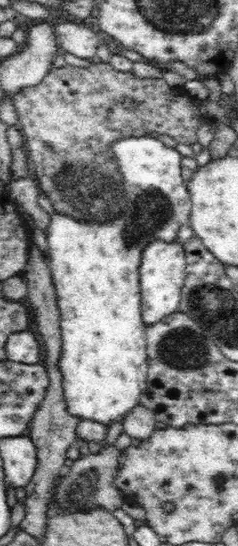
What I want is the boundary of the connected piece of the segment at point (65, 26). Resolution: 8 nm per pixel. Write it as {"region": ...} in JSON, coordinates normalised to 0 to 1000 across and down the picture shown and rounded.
{"region":[[[277,38],[244,48],[227,46],[227,59],[256,95],[361,110],[403,101],[403,86],[420,81],[420,71],[412,60],[382,49]]]}

